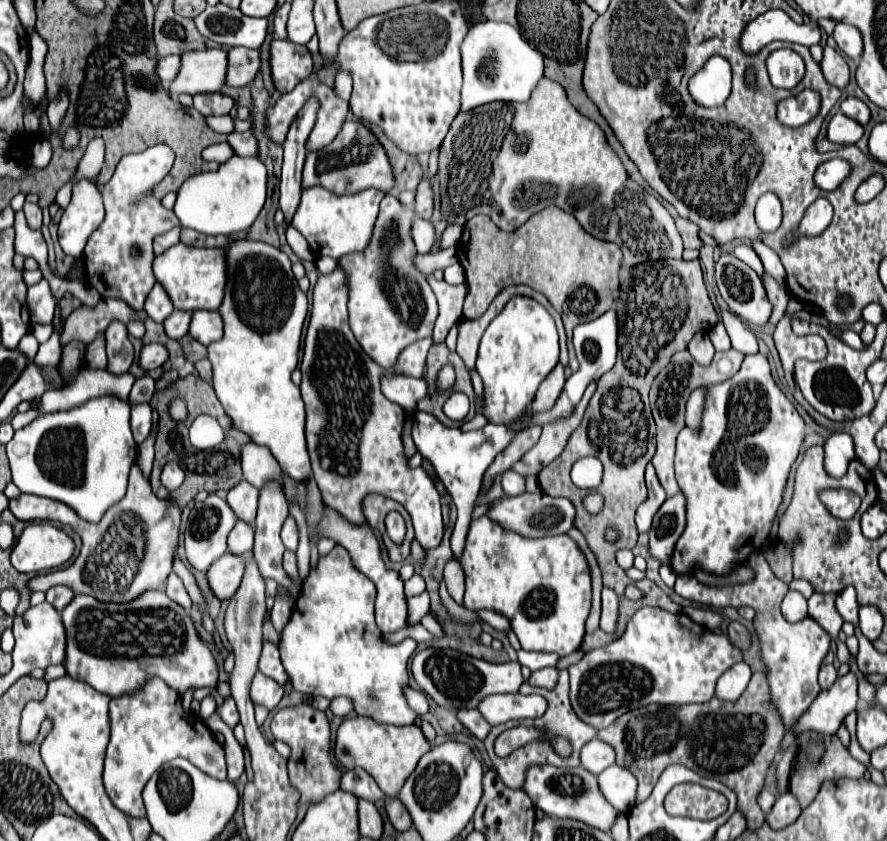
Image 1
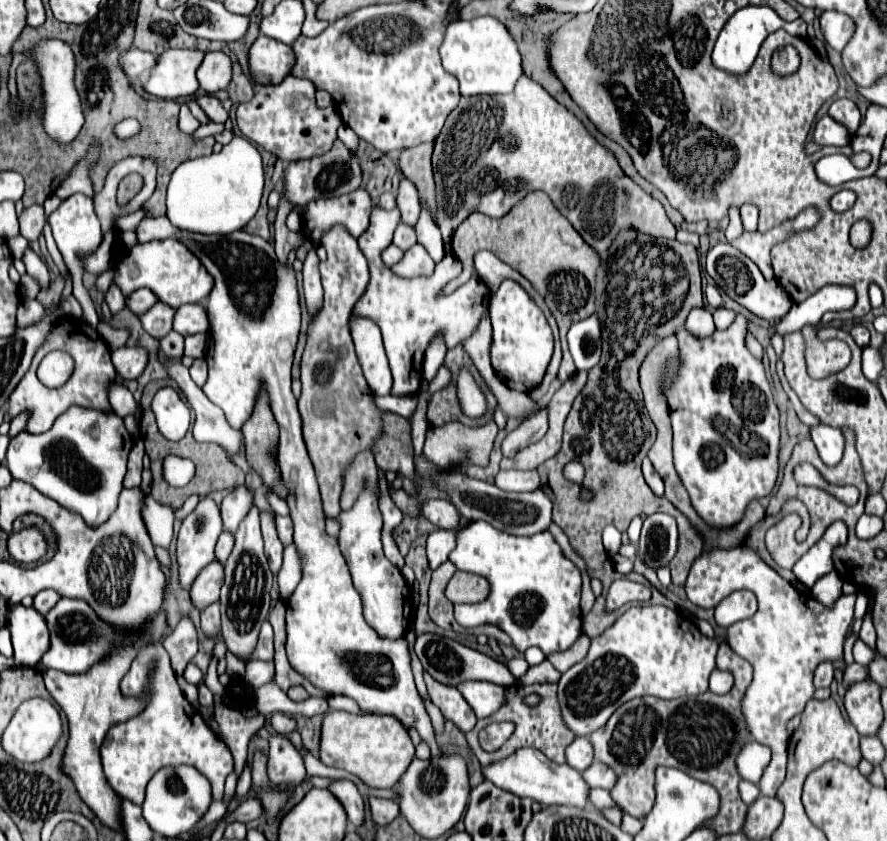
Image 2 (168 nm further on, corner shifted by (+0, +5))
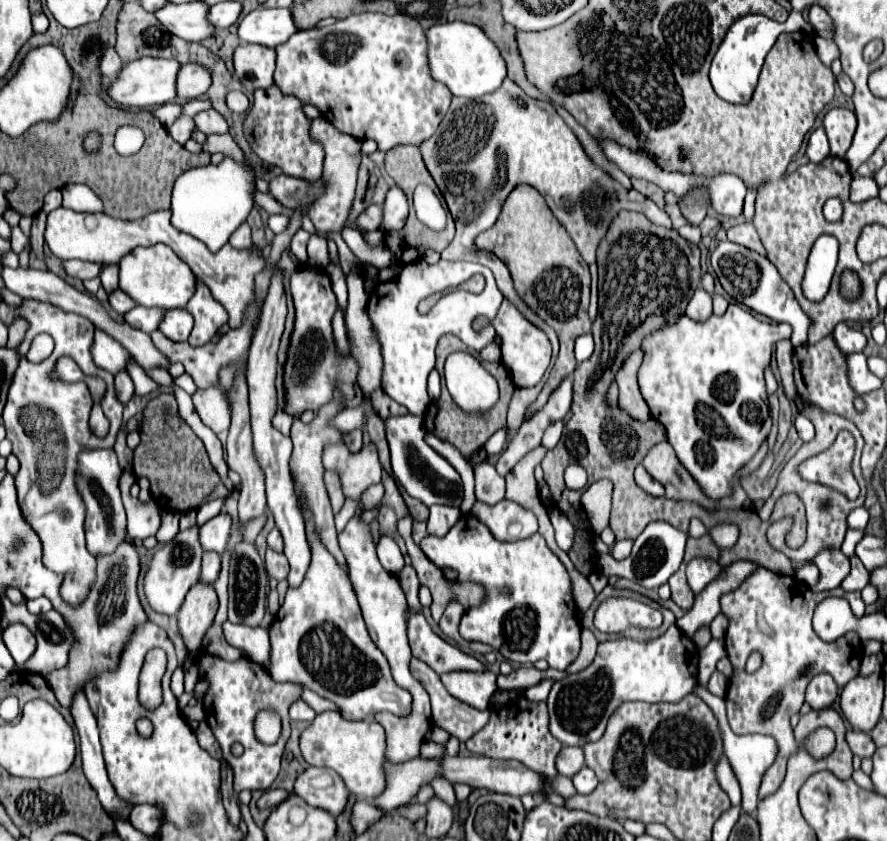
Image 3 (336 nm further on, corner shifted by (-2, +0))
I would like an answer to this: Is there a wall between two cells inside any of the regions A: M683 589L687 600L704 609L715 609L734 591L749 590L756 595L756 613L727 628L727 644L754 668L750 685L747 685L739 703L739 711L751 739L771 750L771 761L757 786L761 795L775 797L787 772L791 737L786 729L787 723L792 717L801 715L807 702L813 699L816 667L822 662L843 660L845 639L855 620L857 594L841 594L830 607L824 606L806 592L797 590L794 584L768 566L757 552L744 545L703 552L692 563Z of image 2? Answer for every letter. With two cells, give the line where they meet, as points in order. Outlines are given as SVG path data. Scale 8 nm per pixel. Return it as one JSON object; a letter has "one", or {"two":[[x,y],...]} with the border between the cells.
{"A":"one"}

